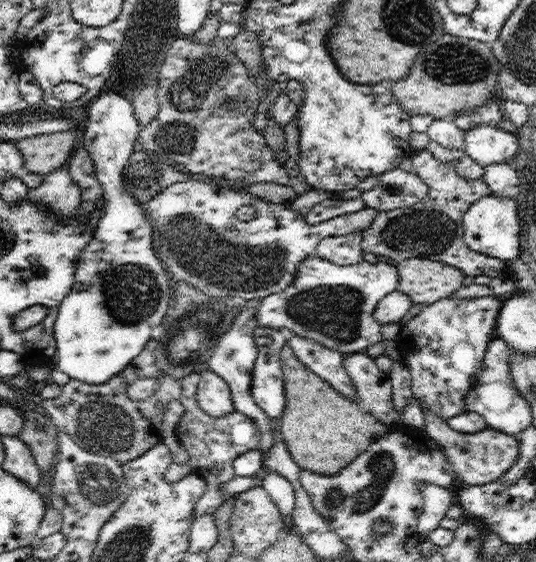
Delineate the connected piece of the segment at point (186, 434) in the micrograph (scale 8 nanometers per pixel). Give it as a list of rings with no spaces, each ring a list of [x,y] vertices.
[[[188,374],[182,380],[183,394],[178,399],[184,406],[184,413],[176,428],[178,439],[187,452],[187,463],[194,471],[200,473],[200,477],[206,482],[207,487],[205,496],[201,497],[193,508],[191,524],[199,516],[213,515],[217,508],[230,499],[231,496],[222,488],[226,482],[233,478],[233,461],[244,452],[259,449],[261,438],[256,422],[236,410],[219,418],[209,416],[198,405],[196,399],[197,383],[198,378],[194,374]]]

